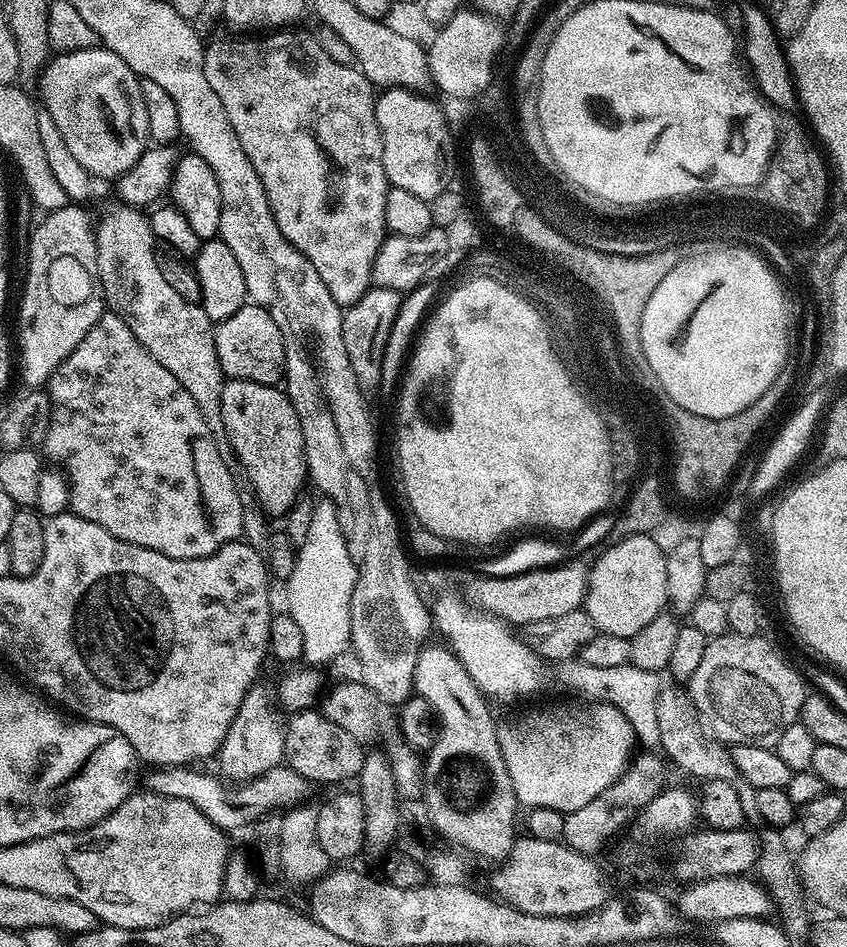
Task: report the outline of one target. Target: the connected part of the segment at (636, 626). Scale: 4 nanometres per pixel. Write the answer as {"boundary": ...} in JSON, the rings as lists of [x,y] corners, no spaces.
{"boundary":[[[649,534],[616,540],[604,548],[609,547],[597,558],[596,565],[591,565],[588,575],[586,611],[590,614],[597,632],[631,638],[638,635],[642,626],[647,626],[653,618],[658,618],[658,614],[669,607],[666,590],[666,552],[663,547],[660,549],[656,538],[655,535]]]}

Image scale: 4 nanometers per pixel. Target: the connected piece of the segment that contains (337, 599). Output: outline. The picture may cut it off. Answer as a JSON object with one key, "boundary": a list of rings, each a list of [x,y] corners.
{"boundary":[[[330,502],[317,503],[310,531],[299,545],[294,574],[286,581],[288,605],[286,611],[298,622],[304,639],[303,659],[309,665],[321,666],[336,660],[352,643],[350,605],[356,585],[356,567],[350,558],[348,544],[336,517],[336,507]]]}

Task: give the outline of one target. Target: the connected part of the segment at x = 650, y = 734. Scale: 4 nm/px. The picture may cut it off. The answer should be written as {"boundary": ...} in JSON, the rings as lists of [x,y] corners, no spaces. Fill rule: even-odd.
{"boundary":[[[581,659],[566,660],[560,665],[565,686],[588,698],[588,700],[614,706],[630,722],[637,739],[643,747],[655,749],[660,745],[660,733],[656,715],[656,704],[662,687],[661,675],[657,672],[642,670],[629,662],[622,666],[591,666]]]}

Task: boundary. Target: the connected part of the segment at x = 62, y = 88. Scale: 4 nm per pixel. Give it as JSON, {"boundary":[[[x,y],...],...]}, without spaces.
{"boundary":[[[103,46],[53,55],[40,73],[38,96],[44,99],[42,106],[54,118],[67,149],[93,178],[115,181],[149,147],[140,80],[118,54]]]}

